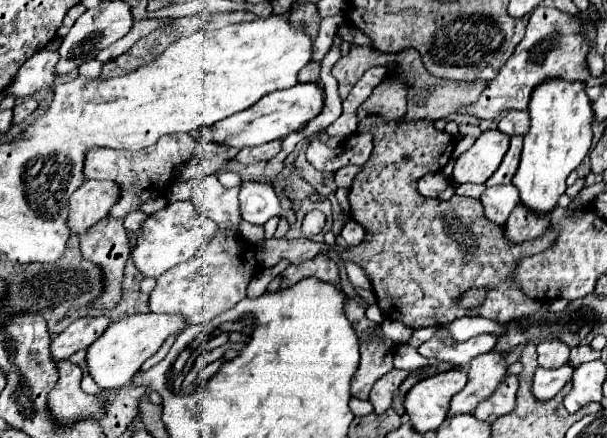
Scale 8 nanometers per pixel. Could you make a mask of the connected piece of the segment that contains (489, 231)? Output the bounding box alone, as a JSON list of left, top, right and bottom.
[337,117,557,329]

